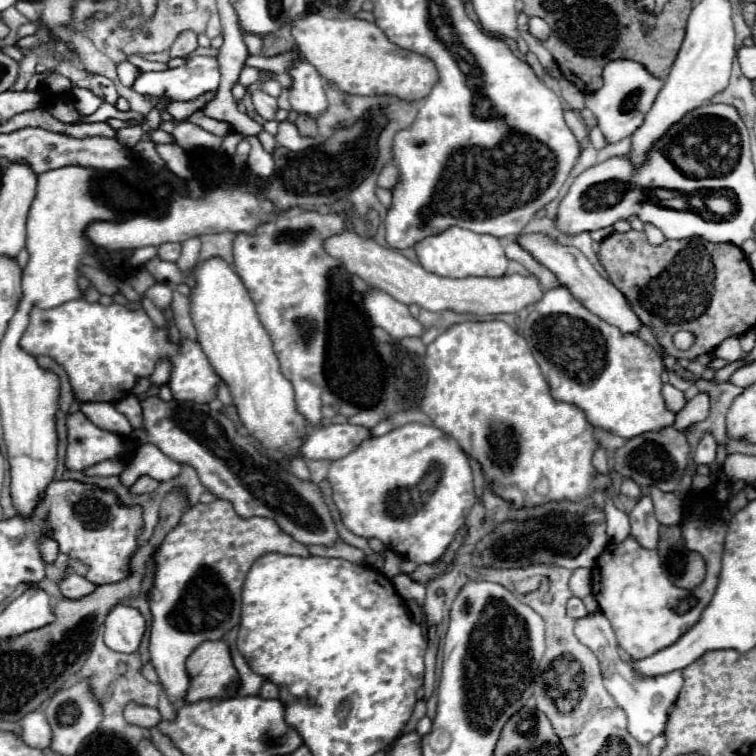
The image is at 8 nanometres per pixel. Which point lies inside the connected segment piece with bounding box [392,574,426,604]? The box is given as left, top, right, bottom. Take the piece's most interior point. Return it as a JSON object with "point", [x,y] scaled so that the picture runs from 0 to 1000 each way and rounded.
{"point":[540,779]}

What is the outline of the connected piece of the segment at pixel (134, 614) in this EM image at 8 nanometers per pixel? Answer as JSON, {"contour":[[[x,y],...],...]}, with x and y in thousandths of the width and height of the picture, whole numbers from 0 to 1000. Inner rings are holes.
{"contour":[[[153,799],[140,815],[138,849],[153,862],[180,862],[190,841],[190,831],[193,823],[180,804]]]}

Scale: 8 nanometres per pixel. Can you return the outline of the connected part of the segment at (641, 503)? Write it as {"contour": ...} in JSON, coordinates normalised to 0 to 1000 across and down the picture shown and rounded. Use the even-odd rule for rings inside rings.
{"contour":[[[849,656],[831,683],[833,683],[833,706],[852,725],[868,725],[870,722],[870,696],[873,693],[870,693],[870,688],[865,683],[862,659]]]}

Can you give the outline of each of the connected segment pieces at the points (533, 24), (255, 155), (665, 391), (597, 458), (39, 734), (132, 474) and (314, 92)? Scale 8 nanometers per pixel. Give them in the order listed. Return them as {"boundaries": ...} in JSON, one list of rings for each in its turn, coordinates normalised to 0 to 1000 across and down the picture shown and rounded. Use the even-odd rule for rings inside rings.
{"boundaries":[[[[701,21],[701,24],[698,24],[698,42],[701,42],[712,56],[725,53],[728,45],[730,45],[728,34],[725,34],[717,24],[712,24],[712,21]]],[[[333,180],[328,183],[331,190],[333,190],[333,198],[331,198],[331,206],[328,206],[328,220],[331,225],[344,233],[344,235],[357,235],[365,228],[364,213],[360,204],[352,201],[345,190],[341,190],[341,185]]],[[[878,508],[878,513],[876,513],[876,524],[878,524],[881,540],[889,542],[889,545],[897,545],[897,542],[905,540],[905,534],[907,534],[905,521],[902,521],[899,516],[894,516],[892,511],[886,511],[886,508]]],[[[796,593],[788,595],[783,611],[786,611],[786,616],[788,616],[791,624],[796,624],[796,627],[804,627],[807,624],[807,606],[804,606],[804,598],[802,595],[796,595]]],[[[45,939],[29,950],[29,976],[45,989],[63,989],[69,981],[69,963],[56,939]]],[[[188,587],[175,603],[175,608],[167,614],[164,624],[159,627],[159,638],[164,643],[172,643],[188,627],[220,638],[238,627],[238,614],[225,608],[220,601],[214,601],[204,587]]],[[[394,79],[392,85],[386,85],[384,101],[389,103],[389,114],[381,119],[386,146],[410,156],[426,153],[434,146],[434,130],[429,122],[431,106],[405,79]]]]}

